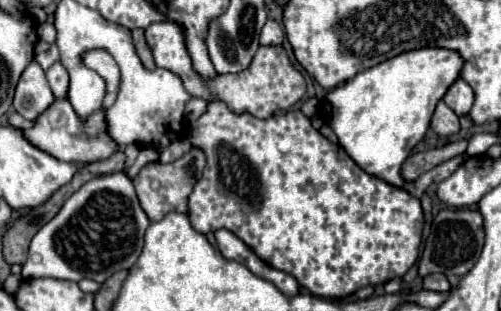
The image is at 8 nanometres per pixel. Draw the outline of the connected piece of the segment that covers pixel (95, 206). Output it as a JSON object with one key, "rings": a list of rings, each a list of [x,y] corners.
{"rings":[[[117,172],[83,184],[31,240],[23,278],[51,276],[79,282],[83,278],[103,284],[119,270],[129,270],[143,250],[149,218],[139,206],[135,186],[127,174]]]}

